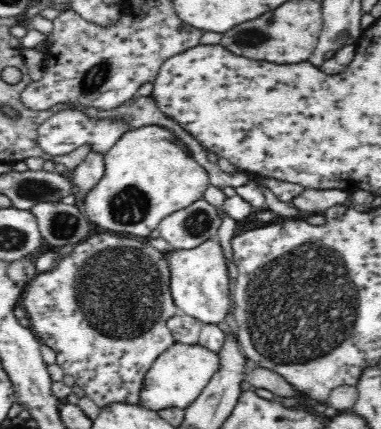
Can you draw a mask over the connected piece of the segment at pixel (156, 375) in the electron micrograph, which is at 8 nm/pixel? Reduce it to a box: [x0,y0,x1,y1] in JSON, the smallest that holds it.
[139,342,218,411]

